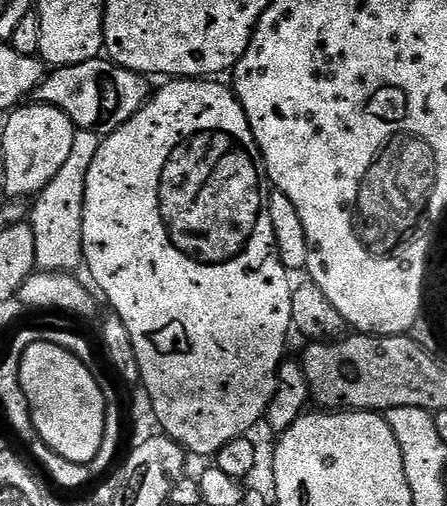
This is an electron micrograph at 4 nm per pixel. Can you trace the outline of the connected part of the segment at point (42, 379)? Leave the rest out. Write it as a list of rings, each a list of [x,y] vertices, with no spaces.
[[[46,341],[30,346],[20,357],[20,389],[28,401],[28,410],[32,413],[32,424],[38,430],[42,442],[54,454],[66,458],[75,464],[91,465],[98,454],[104,437],[106,426],[106,402],[102,398],[102,390],[96,381],[96,372],[87,368],[77,353]]]

